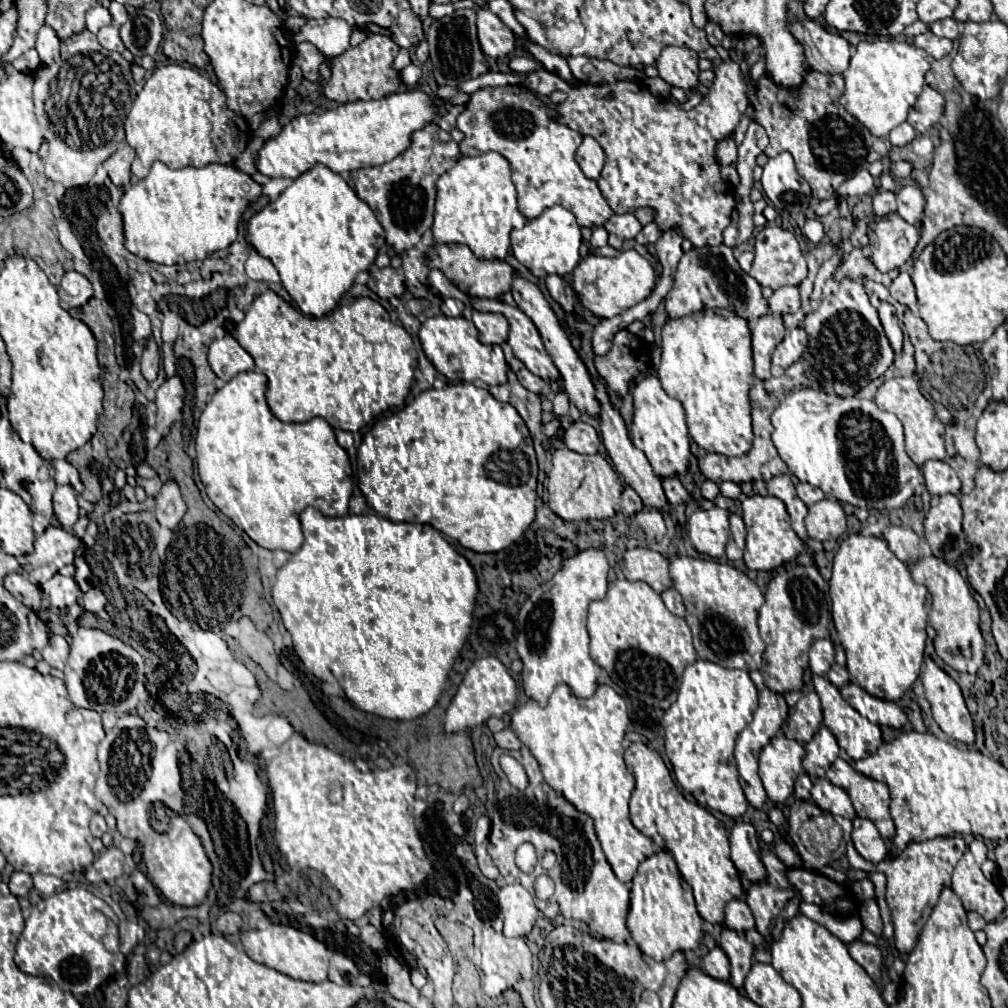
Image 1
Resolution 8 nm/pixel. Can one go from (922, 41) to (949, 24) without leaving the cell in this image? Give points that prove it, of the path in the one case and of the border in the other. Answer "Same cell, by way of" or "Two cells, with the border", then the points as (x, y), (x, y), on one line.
Two cells, with the border (929, 31), (933, 32), (935, 36), (940, 36), (941, 38), (948, 38), (949, 40), (956, 42)

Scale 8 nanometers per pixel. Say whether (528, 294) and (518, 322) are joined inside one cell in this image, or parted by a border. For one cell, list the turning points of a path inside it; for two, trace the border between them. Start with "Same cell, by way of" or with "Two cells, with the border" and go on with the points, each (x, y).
Two cells, with the border (516, 305), (537, 326), (546, 351), (551, 355), (555, 366), (559, 369), (560, 378)

